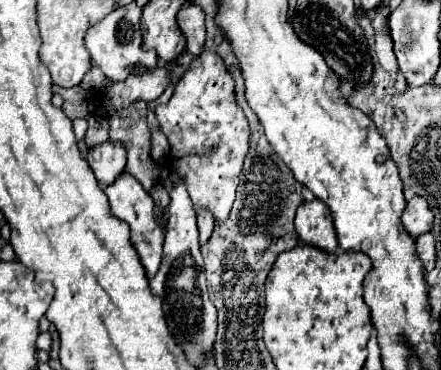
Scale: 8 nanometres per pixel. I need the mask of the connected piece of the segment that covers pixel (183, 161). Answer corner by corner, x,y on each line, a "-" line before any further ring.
203,49
203,53
191,63
183,79
175,85
169,103
155,107
155,115
161,123
161,131
171,143
171,165
177,175
181,175
181,179
185,181
193,205
207,207
215,215
215,221
225,221
235,201
235,189
239,185
243,159
249,151
249,123
243,109
235,101
235,83
223,59
215,51

